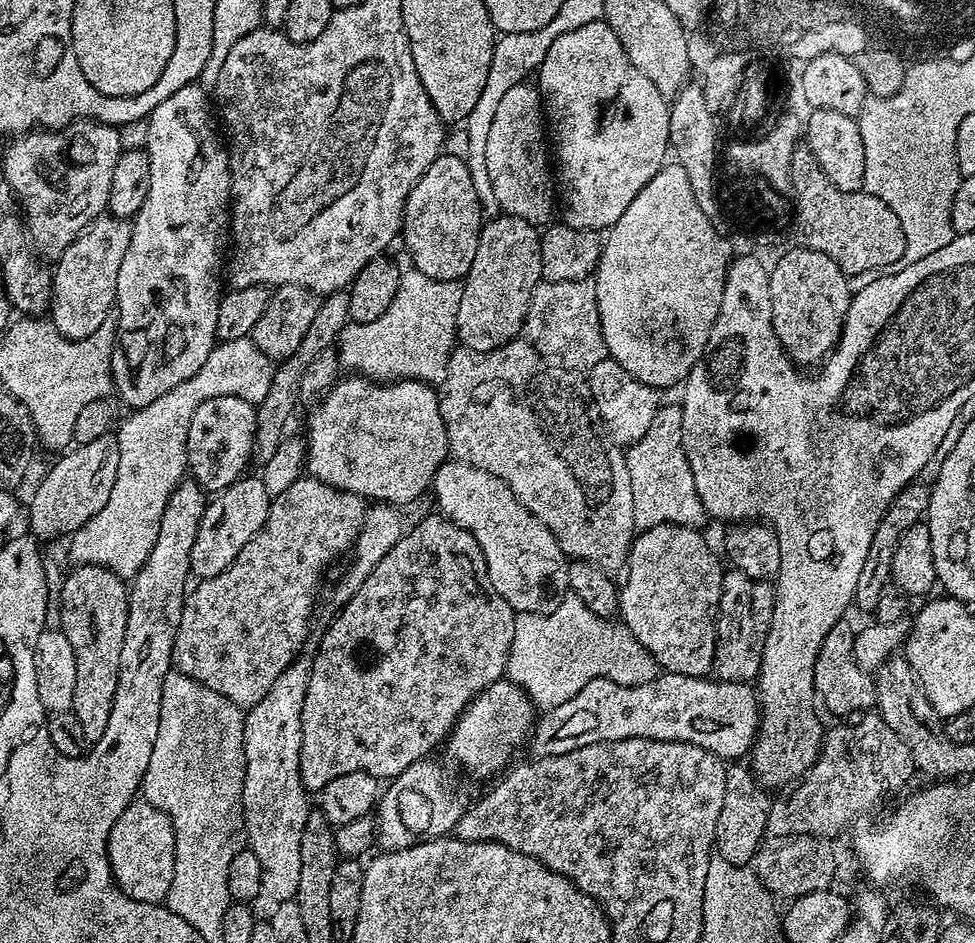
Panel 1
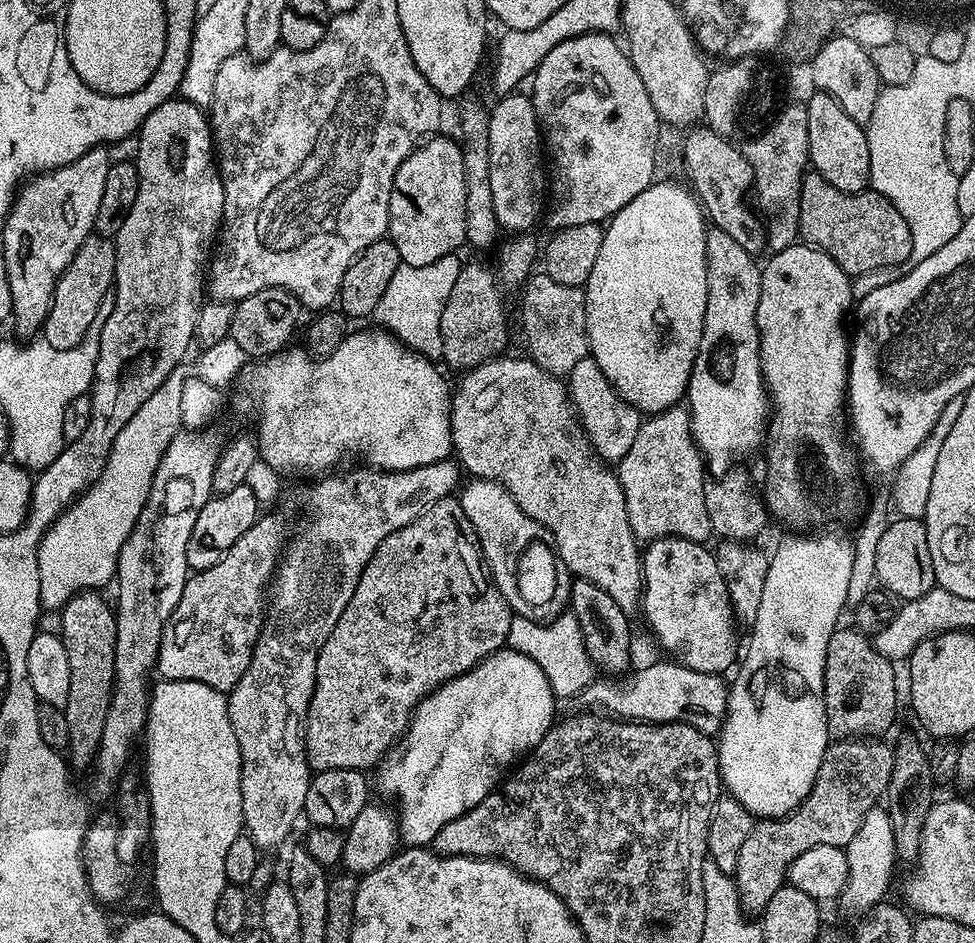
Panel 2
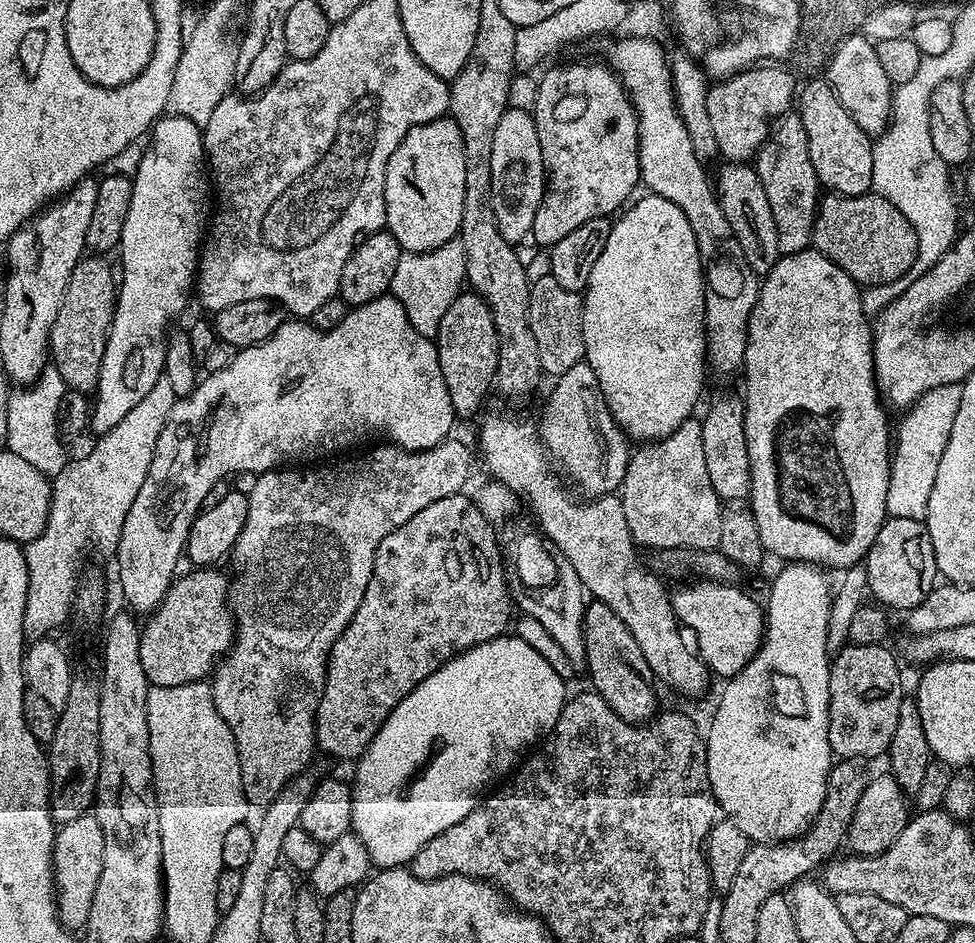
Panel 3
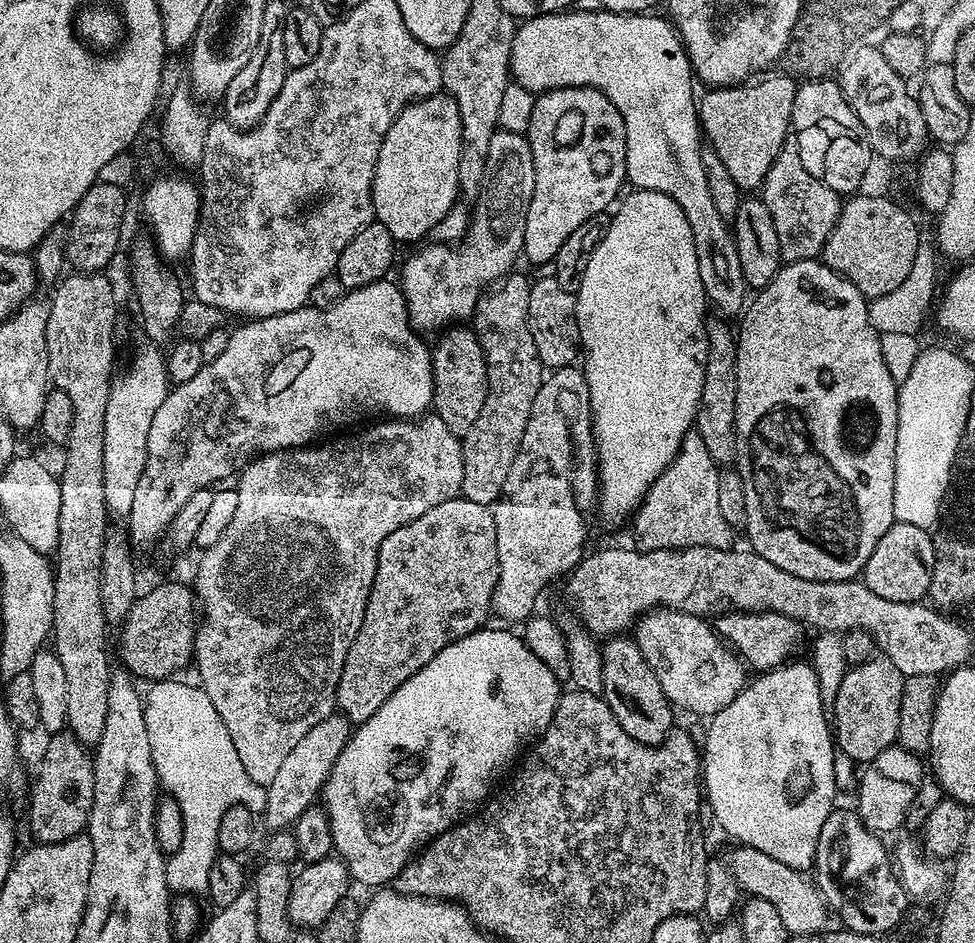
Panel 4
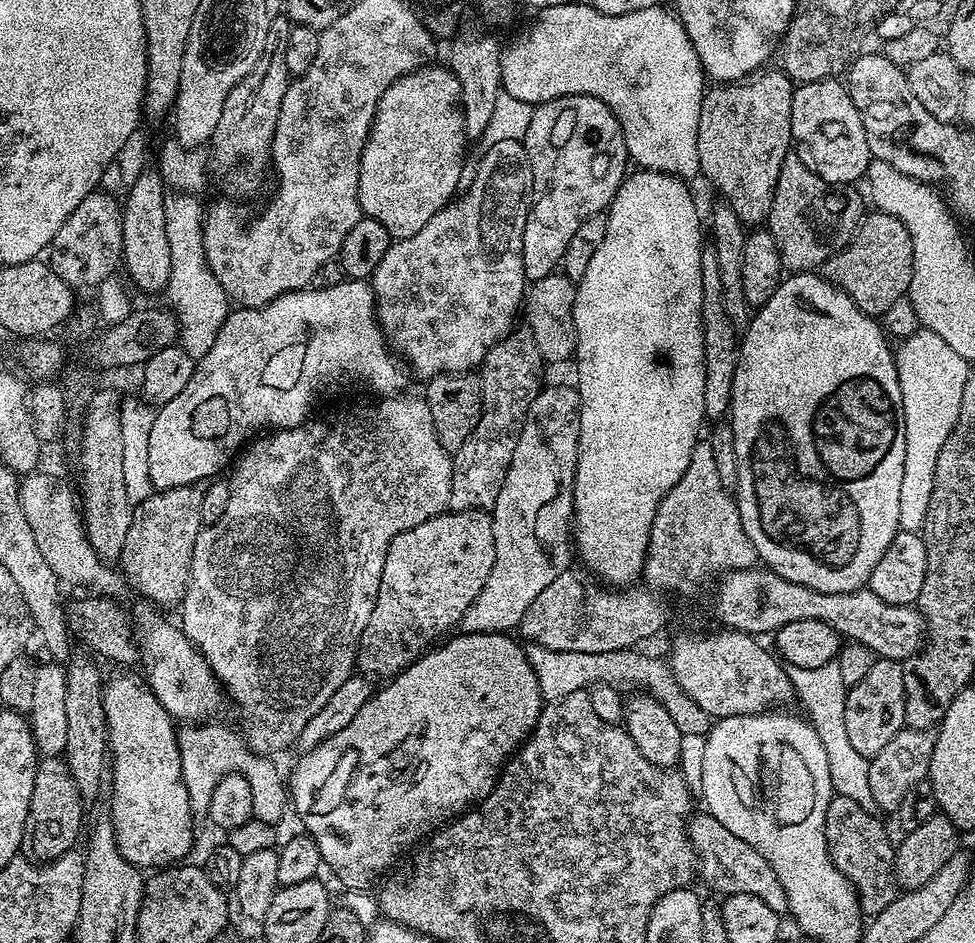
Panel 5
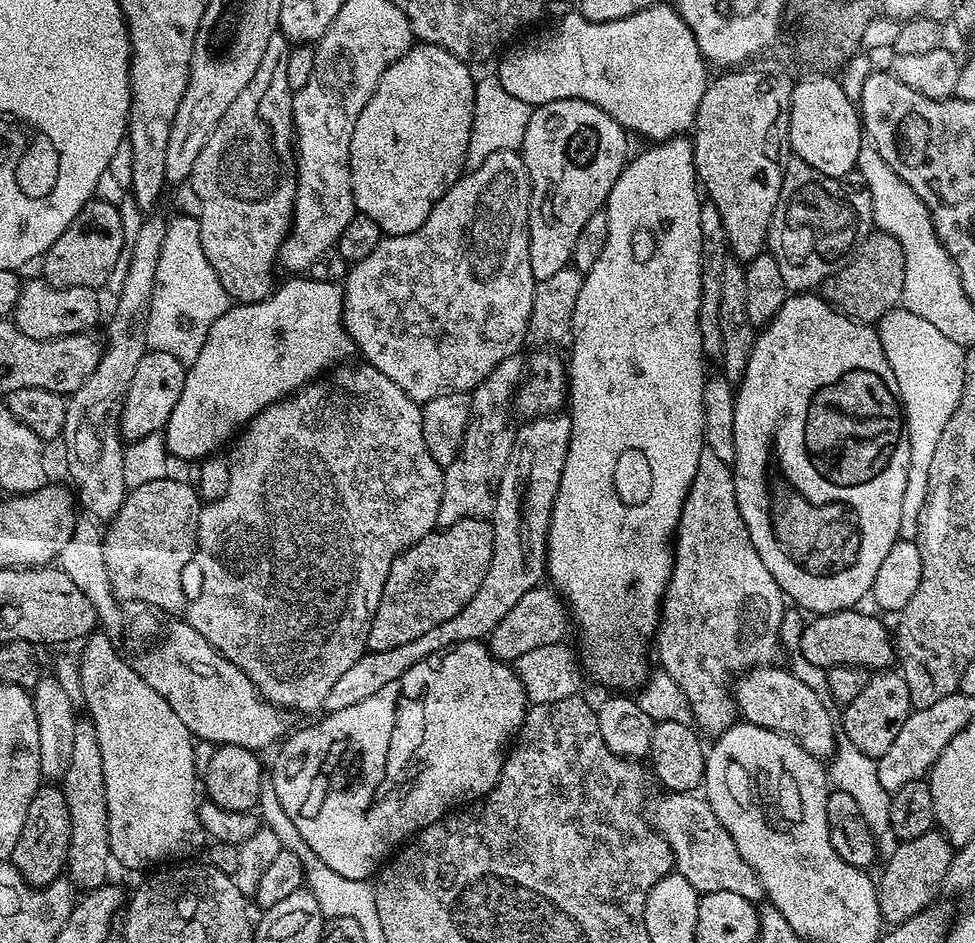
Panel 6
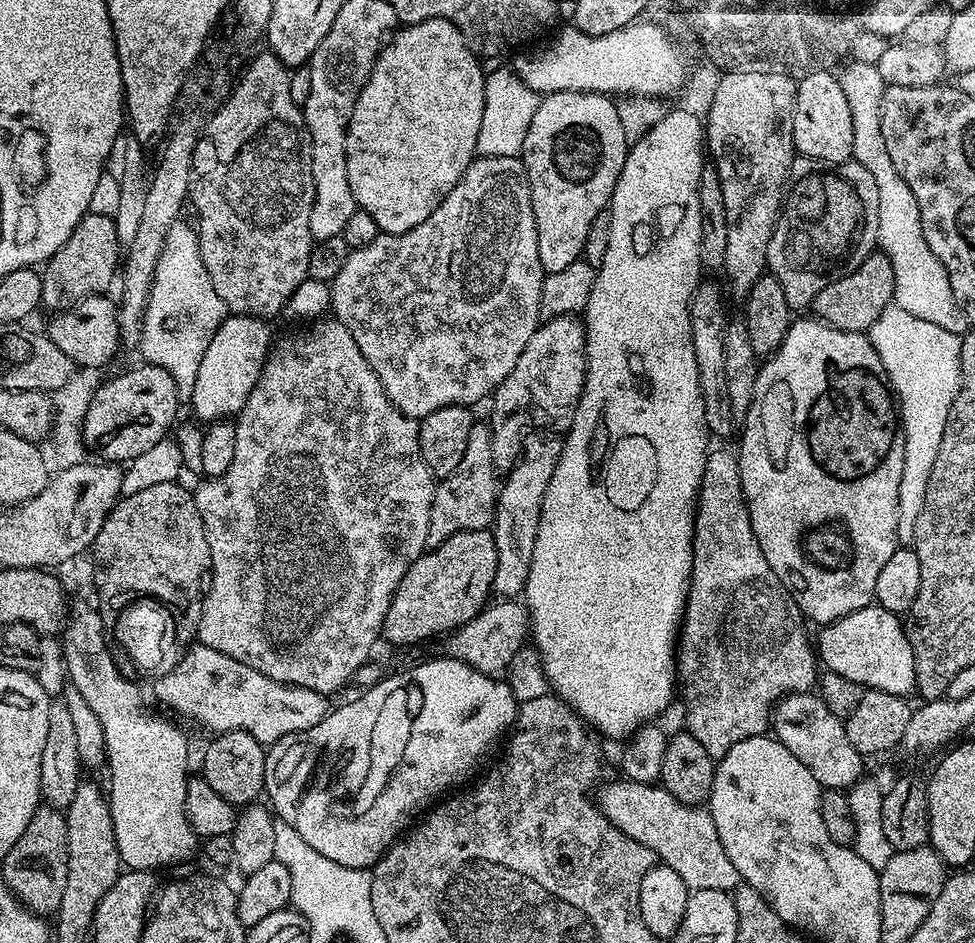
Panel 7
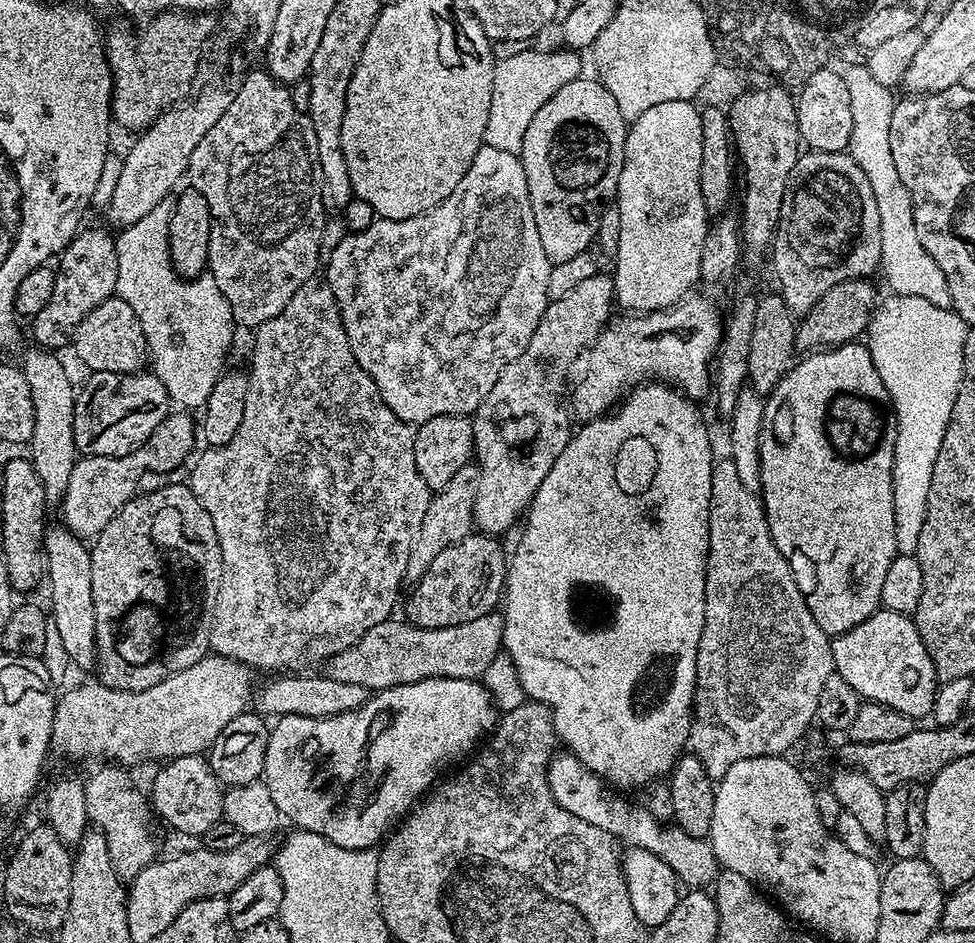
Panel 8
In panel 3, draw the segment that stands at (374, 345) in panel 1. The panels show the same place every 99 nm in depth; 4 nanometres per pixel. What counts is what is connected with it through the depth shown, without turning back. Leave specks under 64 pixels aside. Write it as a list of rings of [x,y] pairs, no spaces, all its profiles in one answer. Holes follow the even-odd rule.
[[[458,236],[432,251],[401,251],[389,291],[406,310],[411,325],[423,336],[432,338],[435,337],[442,315],[463,289],[467,279],[465,270],[466,250]]]

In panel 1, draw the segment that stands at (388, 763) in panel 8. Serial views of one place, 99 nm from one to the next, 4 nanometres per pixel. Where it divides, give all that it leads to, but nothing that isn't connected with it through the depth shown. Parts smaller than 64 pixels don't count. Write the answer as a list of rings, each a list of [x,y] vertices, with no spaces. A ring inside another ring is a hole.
[[[501,678],[479,692],[456,717],[446,748],[462,767],[468,768],[470,775],[495,777],[509,767],[508,759],[515,754],[516,747],[523,740],[525,743],[529,739],[534,727],[532,712],[534,713],[532,699],[511,680]]]

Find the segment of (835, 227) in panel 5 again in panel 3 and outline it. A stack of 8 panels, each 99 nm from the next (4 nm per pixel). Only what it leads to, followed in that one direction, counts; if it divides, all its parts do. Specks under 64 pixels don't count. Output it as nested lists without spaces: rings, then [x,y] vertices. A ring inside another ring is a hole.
[[[785,114],[771,125],[768,139],[754,157],[754,167],[758,178],[762,178],[766,199],[770,201],[770,214],[774,214],[778,250],[786,256],[805,251],[812,242],[812,227],[822,199],[822,185],[810,162],[806,130],[799,114]]]

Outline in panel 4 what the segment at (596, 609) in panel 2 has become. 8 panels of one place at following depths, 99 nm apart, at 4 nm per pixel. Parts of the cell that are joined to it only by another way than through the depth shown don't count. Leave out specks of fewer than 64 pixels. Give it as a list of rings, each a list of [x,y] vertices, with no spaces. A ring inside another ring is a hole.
[[[608,638],[602,644],[604,669],[602,670],[602,699],[610,706],[618,726],[643,744],[660,744],[674,727],[674,709],[650,666],[642,658],[635,639]]]

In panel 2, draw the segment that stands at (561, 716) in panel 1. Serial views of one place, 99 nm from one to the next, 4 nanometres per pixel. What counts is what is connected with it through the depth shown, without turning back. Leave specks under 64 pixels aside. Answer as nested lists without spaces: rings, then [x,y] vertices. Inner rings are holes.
[[[683,662],[675,663],[652,664],[641,672],[633,671],[623,682],[616,678],[604,678],[601,684],[593,682],[580,693],[579,703],[588,707],[585,709],[599,710],[625,722],[689,724],[709,734],[719,733],[728,712],[729,685],[726,680],[724,684],[725,677],[714,672],[690,670]]]

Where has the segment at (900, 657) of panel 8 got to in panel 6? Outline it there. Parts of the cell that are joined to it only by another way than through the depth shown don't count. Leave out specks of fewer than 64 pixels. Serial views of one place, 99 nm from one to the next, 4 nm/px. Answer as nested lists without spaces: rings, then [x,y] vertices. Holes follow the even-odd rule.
[[[861,610],[846,612],[825,612],[817,615],[804,628],[800,636],[798,650],[806,658],[806,662],[814,662],[814,666],[825,670],[835,664],[853,664],[869,670],[888,670],[894,664],[894,640],[890,628],[879,620],[881,617],[867,616]]]

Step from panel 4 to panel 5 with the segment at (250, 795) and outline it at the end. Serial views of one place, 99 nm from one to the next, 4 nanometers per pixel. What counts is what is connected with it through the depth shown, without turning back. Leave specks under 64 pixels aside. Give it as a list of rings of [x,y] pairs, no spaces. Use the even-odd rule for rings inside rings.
[[[192,722],[179,729],[176,741],[180,747],[182,758],[182,778],[186,782],[186,794],[190,798],[193,813],[207,813],[211,804],[214,788],[223,776],[231,772],[240,772],[249,780],[256,797],[255,819],[273,826],[279,825],[284,811],[290,808],[290,792],[286,780],[280,777],[280,772],[271,764],[269,757],[257,754],[248,746],[247,739],[240,736],[232,728],[227,728],[221,722]]]

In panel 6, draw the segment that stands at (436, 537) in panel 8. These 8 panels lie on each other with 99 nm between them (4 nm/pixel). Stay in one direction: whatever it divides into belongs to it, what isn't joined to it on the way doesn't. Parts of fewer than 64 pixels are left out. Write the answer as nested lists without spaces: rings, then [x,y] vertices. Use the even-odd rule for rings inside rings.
[[[523,355],[507,356],[486,374],[480,385],[473,388],[472,419],[466,426],[462,450],[454,462],[444,469],[442,482],[442,502],[438,506],[437,525],[440,528],[454,526],[463,520],[482,520],[491,517],[496,508],[498,486],[506,470],[506,462],[512,453],[514,435],[514,401],[520,382],[526,375],[526,360]]]

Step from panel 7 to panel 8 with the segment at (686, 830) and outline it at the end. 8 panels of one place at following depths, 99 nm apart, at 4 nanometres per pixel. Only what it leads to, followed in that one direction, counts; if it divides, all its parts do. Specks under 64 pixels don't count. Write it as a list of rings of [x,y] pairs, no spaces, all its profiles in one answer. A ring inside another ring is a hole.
[[[560,750],[553,755],[552,761],[548,763],[548,785],[554,794],[554,800],[564,810],[570,810],[574,818],[582,818],[582,822],[590,822],[617,838],[623,839],[631,835],[637,847],[662,858],[662,862],[666,862],[666,866],[674,870],[676,880],[681,885],[692,890],[700,890],[715,881],[718,875],[718,865],[712,845],[707,839],[686,834],[686,830],[675,826],[665,826],[656,820],[644,806],[631,808],[622,797],[607,792],[607,790],[612,790],[606,787],[605,781],[595,776],[584,765],[584,761],[573,756],[571,752]]]

